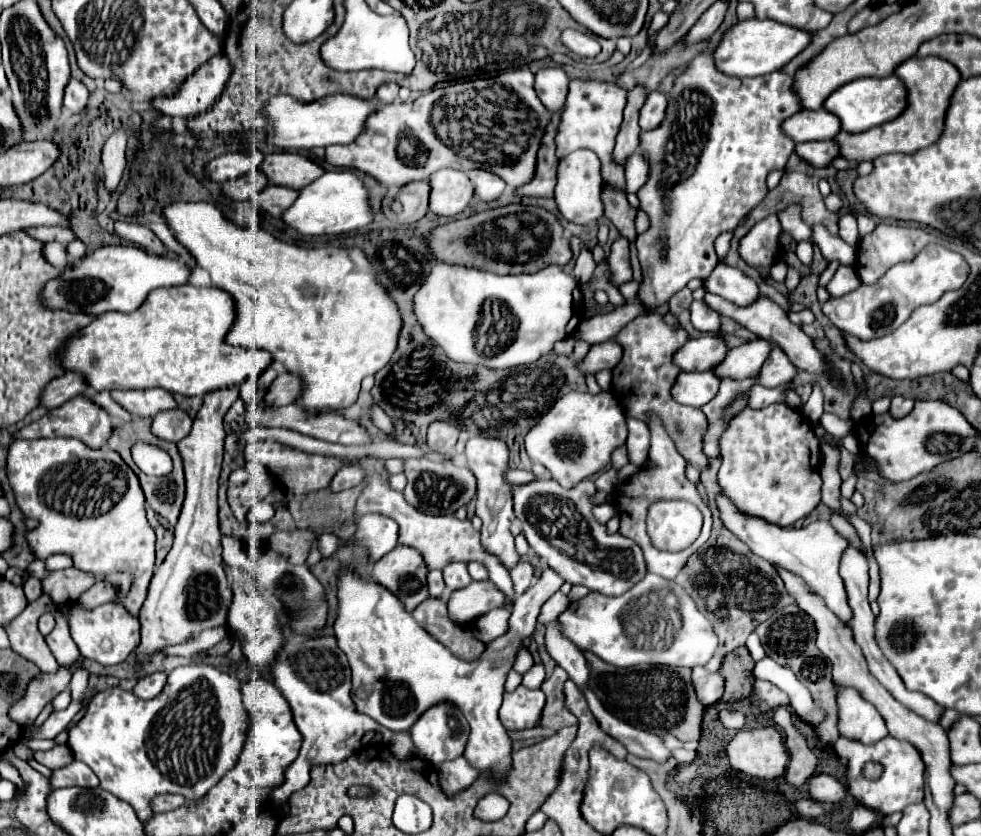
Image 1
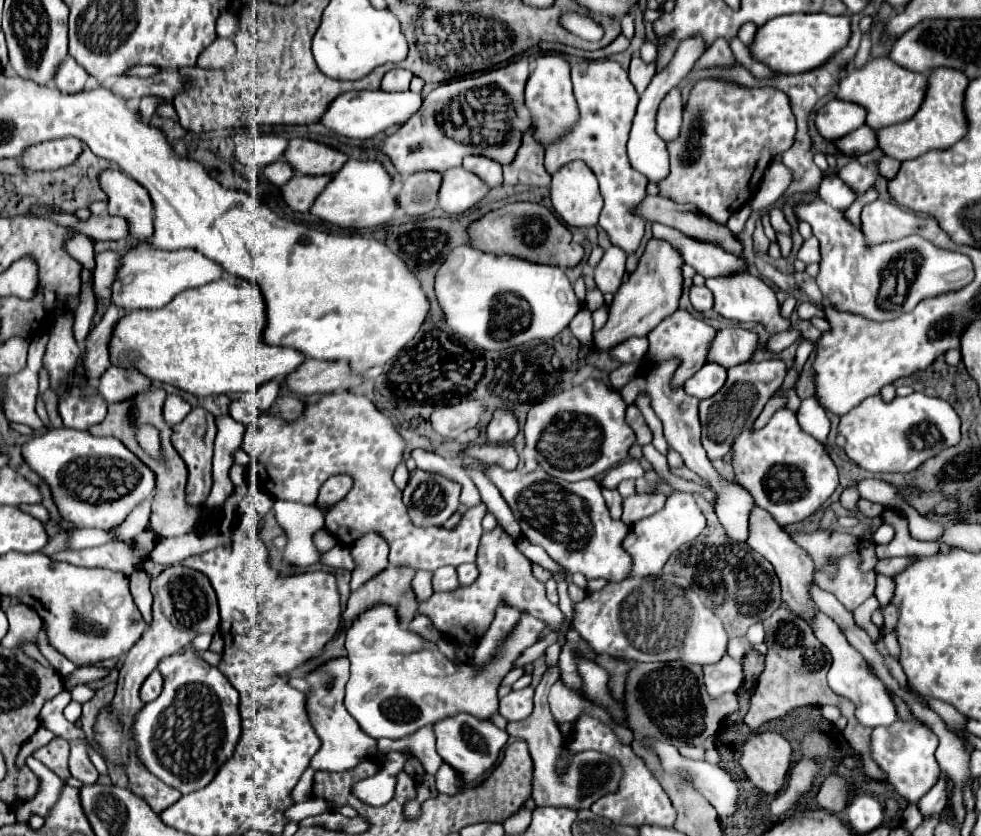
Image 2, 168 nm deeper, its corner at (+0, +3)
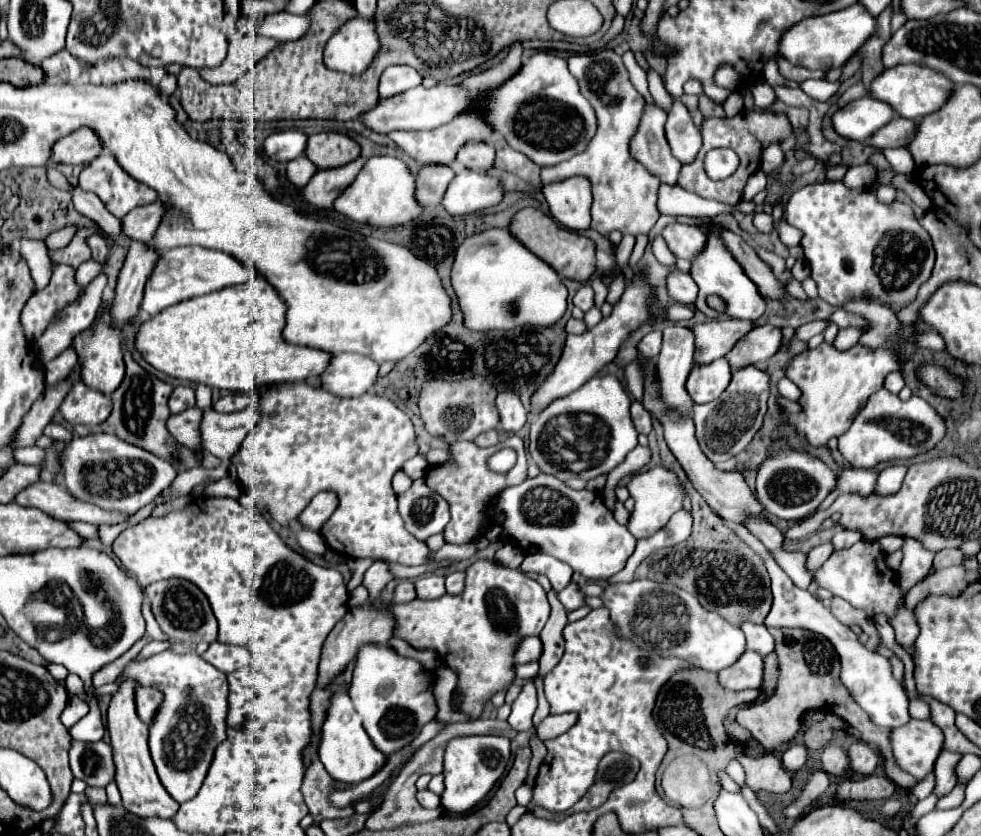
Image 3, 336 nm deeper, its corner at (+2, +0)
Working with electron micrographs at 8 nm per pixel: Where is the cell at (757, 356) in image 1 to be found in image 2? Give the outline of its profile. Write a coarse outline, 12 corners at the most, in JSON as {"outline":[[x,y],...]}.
{"outline":[[785,331],[785,335],[773,335],[765,349],[773,355],[787,349],[799,331]]}

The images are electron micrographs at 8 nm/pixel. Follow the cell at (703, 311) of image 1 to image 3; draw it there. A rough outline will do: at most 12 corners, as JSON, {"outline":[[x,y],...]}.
{"outline":[[687,272],[667,276],[667,294],[681,304],[693,304],[697,286]]}

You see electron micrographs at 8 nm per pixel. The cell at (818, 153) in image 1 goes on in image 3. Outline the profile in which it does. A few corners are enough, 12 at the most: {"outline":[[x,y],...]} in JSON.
{"outline":[[893,118],[871,140],[875,148],[901,148],[913,138],[915,120]]}

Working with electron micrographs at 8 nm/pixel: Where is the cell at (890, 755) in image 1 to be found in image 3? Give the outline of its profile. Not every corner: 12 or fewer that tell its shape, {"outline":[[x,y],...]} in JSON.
{"outline":[[931,720],[891,732],[899,766],[923,780],[933,770],[943,732]]}

